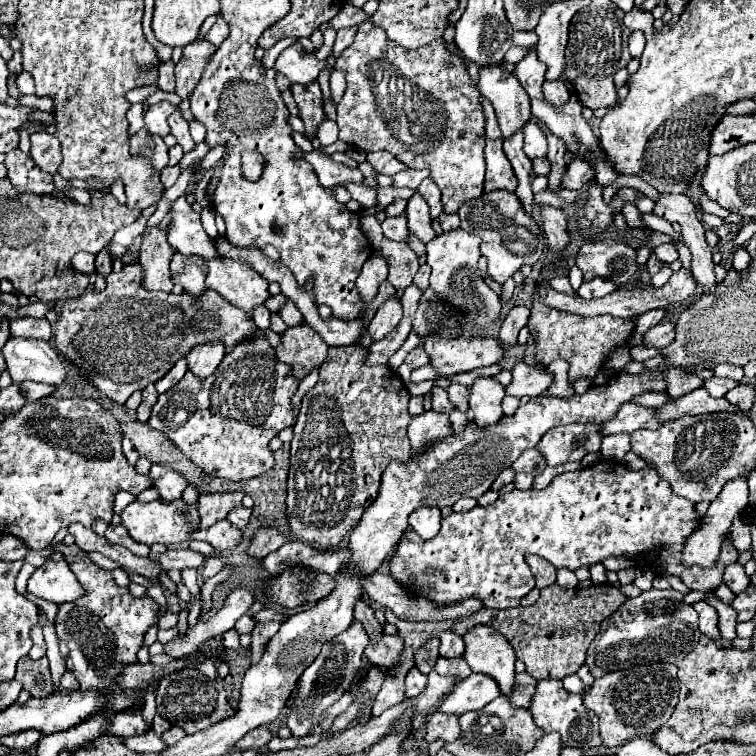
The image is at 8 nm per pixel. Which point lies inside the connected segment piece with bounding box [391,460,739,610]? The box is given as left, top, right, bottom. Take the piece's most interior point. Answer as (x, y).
(582, 517)

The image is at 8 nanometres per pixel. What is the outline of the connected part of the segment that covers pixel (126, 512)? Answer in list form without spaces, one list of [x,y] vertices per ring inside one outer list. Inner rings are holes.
[[[135,500],[127,508],[123,508],[121,520],[123,520],[123,526],[129,530],[129,536],[135,542],[141,542],[141,544],[147,544],[147,546],[151,546],[155,542],[173,546],[173,544],[187,540],[187,534],[191,530],[197,530],[199,514],[197,514],[197,504],[189,506],[183,500],[175,500],[171,504],[163,504],[161,500],[153,500],[153,502]],[[181,520],[183,520],[183,524],[181,524]]]

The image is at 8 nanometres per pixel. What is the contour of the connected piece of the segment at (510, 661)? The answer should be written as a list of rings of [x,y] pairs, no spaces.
[[[477,624],[463,636],[465,660],[473,672],[485,672],[495,678],[501,694],[509,694],[515,678],[515,652],[513,646],[495,628]]]

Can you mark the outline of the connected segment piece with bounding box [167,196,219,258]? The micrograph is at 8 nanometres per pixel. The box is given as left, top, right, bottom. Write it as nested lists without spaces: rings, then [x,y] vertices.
[[[183,196],[171,204],[167,214],[171,218],[167,224],[167,240],[177,252],[185,256],[197,254],[201,258],[219,256],[213,246],[213,240],[207,236],[207,232],[201,226],[199,214],[187,204]]]

